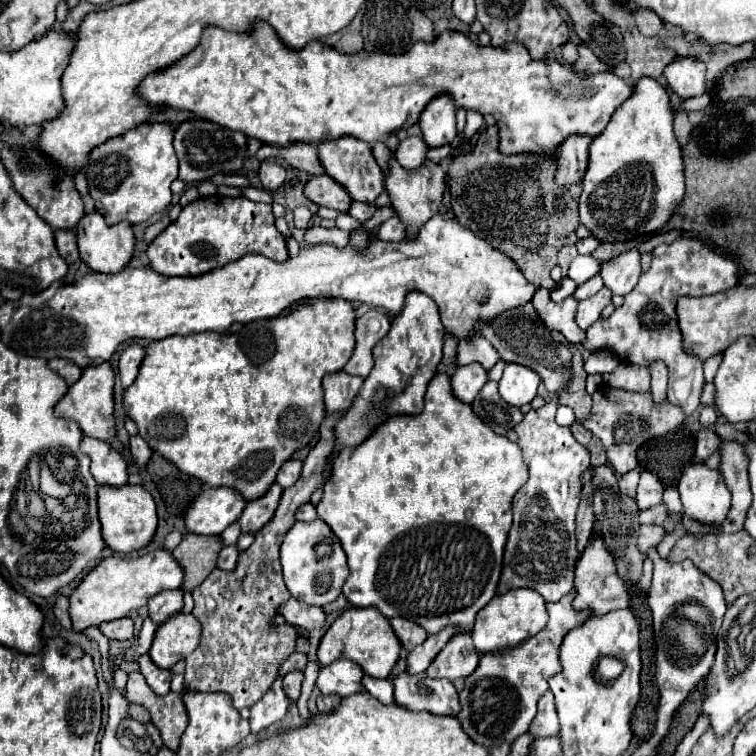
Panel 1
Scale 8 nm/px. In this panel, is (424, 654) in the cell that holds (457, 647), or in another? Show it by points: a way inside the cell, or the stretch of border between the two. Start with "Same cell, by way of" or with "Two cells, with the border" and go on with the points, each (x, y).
Two cells, with the border (426, 673), (433, 659), (439, 654), (439, 651), (458, 632)

